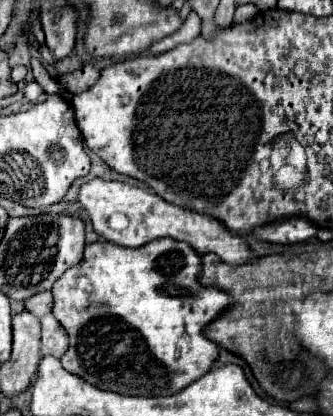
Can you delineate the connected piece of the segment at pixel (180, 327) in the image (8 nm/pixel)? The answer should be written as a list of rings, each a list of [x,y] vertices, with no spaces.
[[[159,238],[159,240],[153,240],[145,246],[141,246],[141,248],[121,248],[121,246],[115,246],[111,242],[105,242],[105,240],[87,244],[85,252],[83,252],[83,260],[77,266],[69,268],[51,288],[51,292],[53,292],[53,316],[61,322],[61,326],[69,334],[69,350],[61,358],[63,368],[81,376],[83,380],[87,380],[89,384],[93,384],[101,390],[111,390],[111,392],[119,392],[119,394],[133,394],[133,396],[169,396],[169,394],[179,392],[187,384],[191,384],[195,378],[201,378],[219,354],[219,346],[203,336],[203,328],[211,322],[211,318],[217,318],[217,314],[229,306],[231,298],[223,290],[201,286],[197,282],[199,274],[201,274],[201,256],[189,244],[177,242],[173,238]]]

